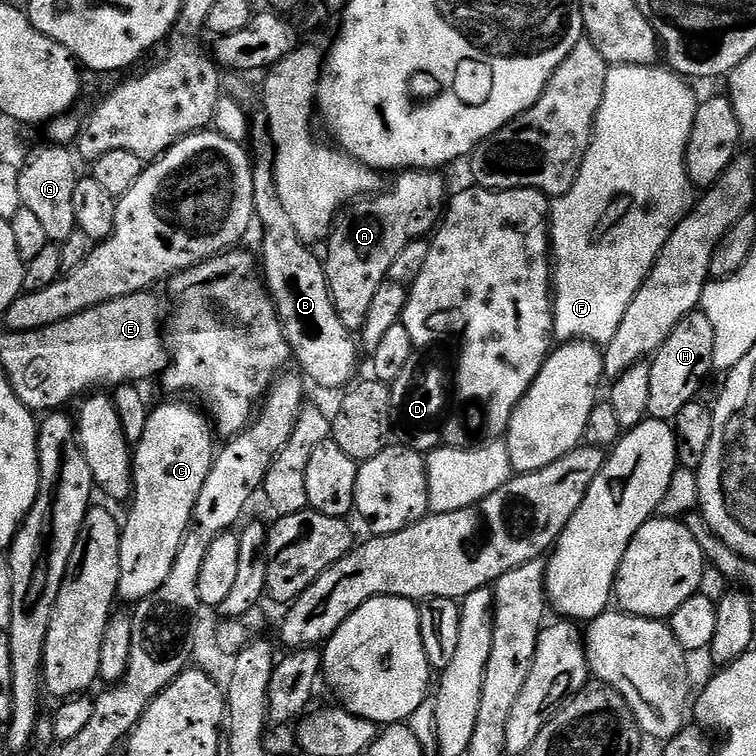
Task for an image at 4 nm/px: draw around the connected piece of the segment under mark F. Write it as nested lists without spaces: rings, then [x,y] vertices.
[[[621,65],[609,67],[606,78],[606,90],[602,98],[602,106],[596,115],[596,127],[592,130],[592,141],[588,153],[580,167],[578,178],[574,186],[565,196],[555,197],[550,204],[550,256],[554,261],[554,299],[552,301],[552,331],[555,339],[560,342],[569,340],[590,340],[597,346],[603,346],[614,338],[618,326],[625,316],[630,302],[634,302],[634,294],[638,294],[640,287],[646,282],[662,246],[670,238],[670,234],[686,218],[686,214],[694,207],[694,185],[686,170],[686,150],[688,139],[694,126],[698,96],[692,93],[687,79],[681,78],[667,67],[661,66]]]

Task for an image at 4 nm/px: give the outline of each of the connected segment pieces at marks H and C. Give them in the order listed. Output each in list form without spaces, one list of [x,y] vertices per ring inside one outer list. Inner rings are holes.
[[[691,312],[674,326],[670,338],[651,357],[648,416],[653,420],[675,421],[678,410],[697,399],[700,383],[713,371],[713,358],[714,326],[710,326],[710,318],[704,312]]]
[[[164,404],[161,408],[153,407],[148,414],[146,430],[134,446],[132,494],[127,505],[128,517],[123,517],[120,529],[118,596],[121,601],[139,602],[154,594],[154,590],[158,590],[158,586],[166,582],[170,569],[174,567],[174,558],[178,558],[178,546],[182,546],[182,538],[190,526],[194,506],[198,502],[198,493],[206,483],[206,474],[210,474],[214,459],[214,429],[207,415],[199,407],[196,408],[191,408],[188,404]]]

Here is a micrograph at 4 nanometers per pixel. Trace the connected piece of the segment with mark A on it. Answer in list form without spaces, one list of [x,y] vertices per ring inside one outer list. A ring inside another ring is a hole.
[[[436,170],[401,171],[392,184],[392,192],[384,190],[357,199],[337,212],[326,241],[326,271],[332,301],[348,329],[363,329],[370,302],[374,302],[378,286],[388,279],[397,252],[401,252],[409,240],[427,237],[437,227],[446,208],[444,180],[440,175]]]

